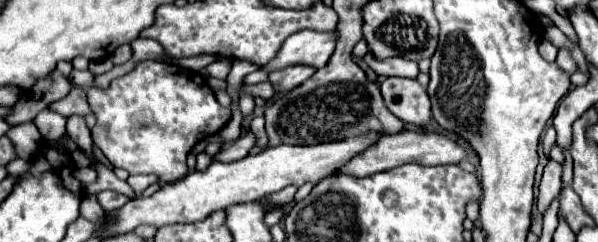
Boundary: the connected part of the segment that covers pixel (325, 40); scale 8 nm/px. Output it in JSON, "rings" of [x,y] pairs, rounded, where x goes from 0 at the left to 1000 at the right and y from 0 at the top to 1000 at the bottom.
{"rings":[[[503,124],[487,140],[473,190],[467,198],[457,256],[436,273],[440,298],[470,289],[477,273],[527,273],[540,281],[560,207],[560,132],[527,132],[527,124]]]}

